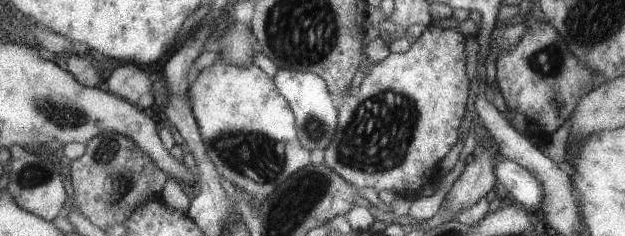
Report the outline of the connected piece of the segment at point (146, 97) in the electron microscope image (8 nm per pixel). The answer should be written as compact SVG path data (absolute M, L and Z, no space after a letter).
M120 64L115 68L107 80L107 87L113 94L138 106L140 110L151 107L154 101L152 92L152 77L140 69L137 64Z

